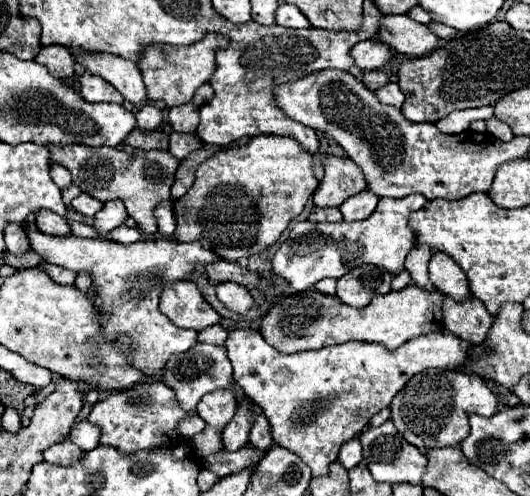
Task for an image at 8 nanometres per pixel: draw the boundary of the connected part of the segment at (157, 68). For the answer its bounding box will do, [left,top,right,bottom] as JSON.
[139,33,229,109]

